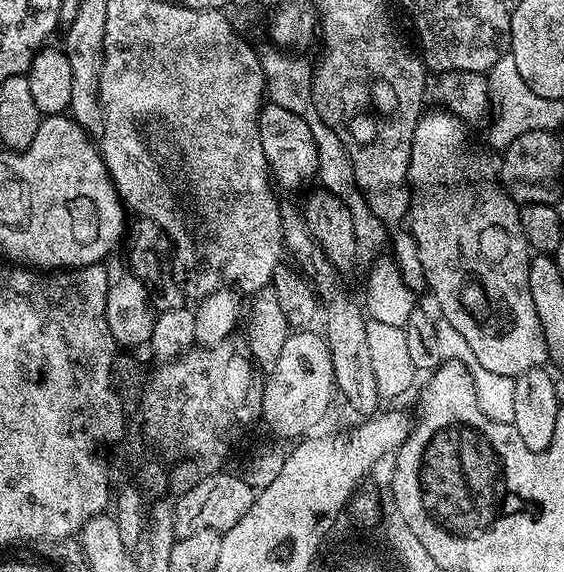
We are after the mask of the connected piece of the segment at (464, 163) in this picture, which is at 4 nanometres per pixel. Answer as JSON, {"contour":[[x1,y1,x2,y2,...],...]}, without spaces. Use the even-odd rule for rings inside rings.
{"contour":[[443,108,425,112,421,116,420,122,416,124,414,139,412,140,412,150,410,151,410,163,408,164,408,184,412,190,412,203,410,206,410,232,412,238,418,243,418,255,422,259,422,271,427,288,432,288,432,297,436,300,436,305,440,308,439,316,466,339,466,347,474,351,474,359,486,367,497,379,514,379,520,373,525,373,531,369,543,366,548,361,548,352,544,343,544,336,538,323,538,311,534,311,534,299,530,299,530,275,528,274,528,263,530,260,530,250,528,240,522,231,520,222,520,210,517,202,512,200,512,196,504,190,500,179,500,161,492,158,488,153,479,153,472,149,468,142,468,133,465,122,461,121,455,113,445,111]]}

